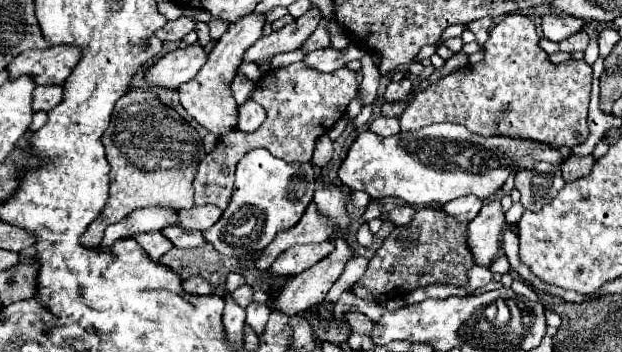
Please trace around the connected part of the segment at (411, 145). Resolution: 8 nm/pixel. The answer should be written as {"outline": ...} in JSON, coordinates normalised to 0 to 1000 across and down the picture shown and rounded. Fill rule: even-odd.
{"outline":[[[693,352],[664,375],[641,375],[635,386],[609,386],[596,369],[580,375],[571,403],[561,420],[558,449],[551,455],[542,506],[548,523],[555,523],[564,540],[584,540],[596,557],[596,568],[616,568],[616,563],[645,563],[661,585],[712,585],[738,557],[760,551],[770,568],[789,563],[822,494],[831,494],[838,483],[857,483],[863,460],[883,460],[883,466],[902,466],[905,443],[892,420],[863,420],[857,398],[838,392],[838,386],[767,386],[754,375],[741,352]]]}

